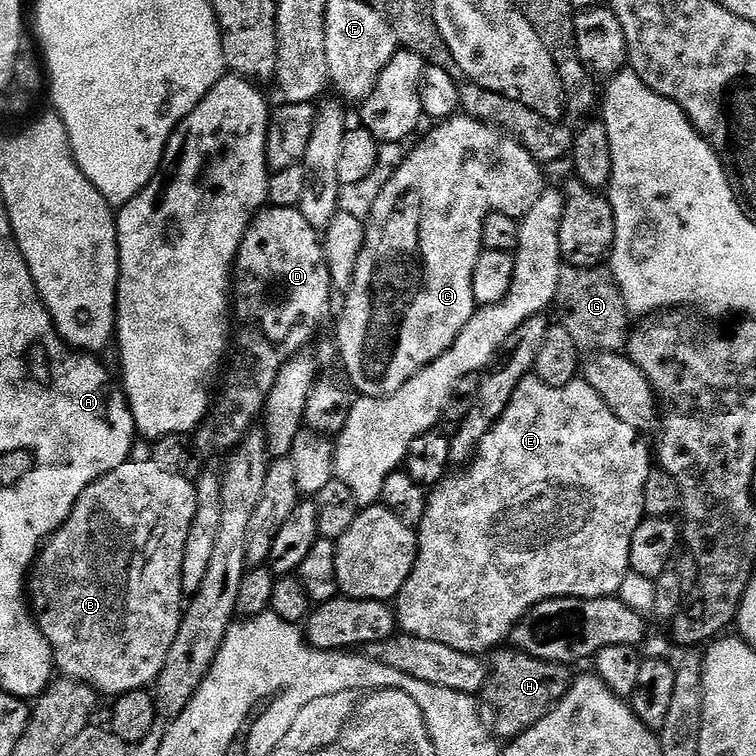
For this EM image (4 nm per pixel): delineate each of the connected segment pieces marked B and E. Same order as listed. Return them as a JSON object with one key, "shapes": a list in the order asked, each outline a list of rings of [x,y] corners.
{"shapes":[[[[129,462],[118,466],[114,471],[107,472],[100,480],[96,480],[80,495],[80,501],[68,515],[66,523],[56,529],[43,545],[38,563],[34,568],[34,575],[30,580],[30,592],[31,595],[32,592],[36,595],[34,608],[39,613],[38,627],[52,646],[55,667],[59,671],[61,668],[64,671],[61,673],[67,679],[78,680],[81,684],[91,684],[99,693],[104,695],[105,692],[109,698],[147,689],[159,681],[162,668],[166,666],[170,648],[174,646],[174,640],[178,638],[186,607],[186,593],[182,586],[182,558],[186,554],[186,538],[190,534],[190,526],[194,522],[196,513],[196,486],[191,479],[188,481],[188,478],[187,475],[179,472],[158,470],[158,466],[151,462],[145,462],[145,464]]],[[[534,374],[525,376],[518,390],[514,390],[510,406],[506,406],[502,418],[498,418],[498,422],[488,431],[486,438],[482,438],[475,456],[467,467],[460,470],[457,476],[445,476],[431,489],[426,514],[418,525],[414,570],[410,578],[406,578],[406,586],[402,586],[394,601],[399,631],[409,636],[430,638],[430,642],[442,642],[442,646],[450,646],[454,650],[488,654],[499,649],[511,637],[516,623],[535,604],[540,604],[543,600],[553,600],[559,596],[616,596],[630,571],[630,542],[634,538],[634,530],[638,530],[640,521],[645,519],[646,478],[650,478],[654,467],[654,456],[649,445],[647,448],[640,440],[643,440],[641,433],[626,426],[626,422],[622,422],[622,418],[618,418],[618,414],[614,414],[614,410],[610,410],[610,406],[606,406],[606,402],[602,402],[600,395],[589,384],[584,383],[583,379],[577,378],[566,386],[555,388],[546,386],[546,382],[542,382]]]]}

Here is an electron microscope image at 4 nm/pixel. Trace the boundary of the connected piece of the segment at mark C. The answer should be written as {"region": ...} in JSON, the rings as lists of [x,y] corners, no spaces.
{"region":[[[457,114],[451,120],[437,123],[432,132],[404,161],[400,164],[400,169],[385,182],[380,188],[380,193],[372,200],[372,209],[366,215],[364,234],[372,232],[372,238],[382,244],[382,238],[386,232],[394,234],[410,234],[412,242],[418,242],[418,286],[414,290],[388,290],[388,282],[384,284],[384,274],[386,264],[382,266],[382,272],[378,274],[378,290],[372,290],[376,296],[368,298],[372,302],[396,302],[400,304],[400,312],[390,312],[390,314],[402,314],[400,322],[404,326],[402,332],[402,346],[404,350],[400,360],[394,362],[390,368],[386,388],[388,396],[414,374],[418,374],[430,362],[434,362],[446,350],[450,350],[452,343],[462,334],[466,322],[477,310],[476,299],[472,293],[472,279],[474,278],[474,266],[478,262],[482,251],[482,222],[492,212],[501,212],[507,216],[516,216],[521,211],[520,204],[530,206],[538,202],[540,195],[546,191],[544,176],[541,165],[533,158],[531,152],[516,139],[509,136],[507,132],[499,129],[494,124],[484,124],[481,120],[475,120],[472,116]]]}

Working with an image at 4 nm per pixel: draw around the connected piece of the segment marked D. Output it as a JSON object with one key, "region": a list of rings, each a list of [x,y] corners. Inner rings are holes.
{"region":[[[271,206],[265,207],[263,210],[257,212],[252,220],[252,224],[246,230],[246,234],[242,238],[242,246],[236,255],[236,263],[234,265],[234,320],[240,323],[240,337],[235,337],[234,355],[231,357],[230,363],[227,365],[228,377],[224,380],[224,389],[219,389],[218,399],[213,403],[209,413],[204,417],[200,427],[194,433],[194,448],[197,453],[200,452],[204,456],[212,456],[215,452],[224,452],[223,454],[231,453],[237,446],[242,443],[245,436],[257,427],[258,421],[264,415],[264,405],[268,403],[268,395],[274,386],[274,382],[278,378],[278,374],[282,370],[282,366],[291,360],[293,356],[303,353],[304,348],[316,336],[316,331],[324,324],[324,319],[332,312],[332,295],[334,289],[332,286],[332,279],[330,278],[330,270],[328,263],[324,261],[324,245],[322,243],[322,236],[317,229],[310,226],[310,222],[306,222],[306,218],[302,215],[299,208],[273,208]]]}

